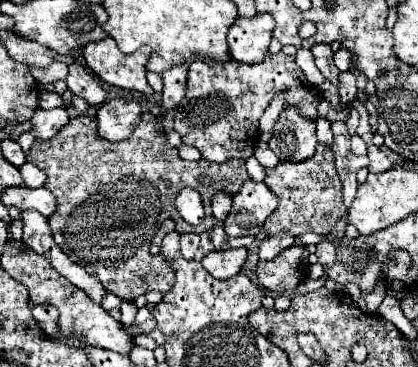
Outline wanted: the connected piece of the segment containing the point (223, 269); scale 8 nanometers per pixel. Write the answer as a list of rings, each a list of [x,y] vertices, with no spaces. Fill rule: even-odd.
[[[230,249],[208,253],[202,259],[202,265],[214,279],[230,279],[238,275],[244,261],[246,261],[246,249]]]

